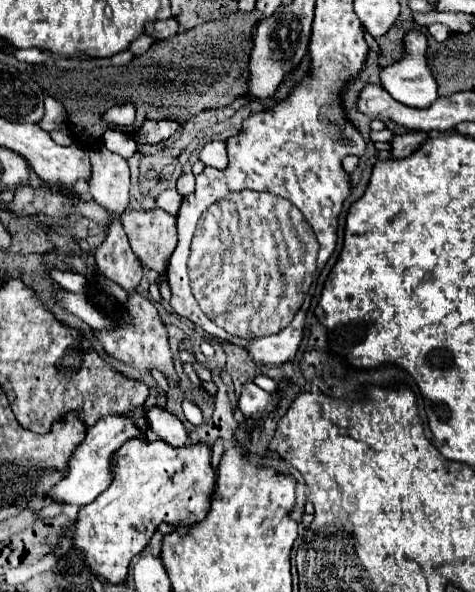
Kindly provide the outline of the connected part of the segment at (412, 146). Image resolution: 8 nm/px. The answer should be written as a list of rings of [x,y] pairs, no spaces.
[[[409,131],[409,133],[403,133],[403,135],[395,135],[389,143],[391,143],[391,157],[393,159],[403,159],[403,157],[409,157],[413,151],[419,149],[419,145],[427,139],[427,133],[415,133],[415,131]]]

